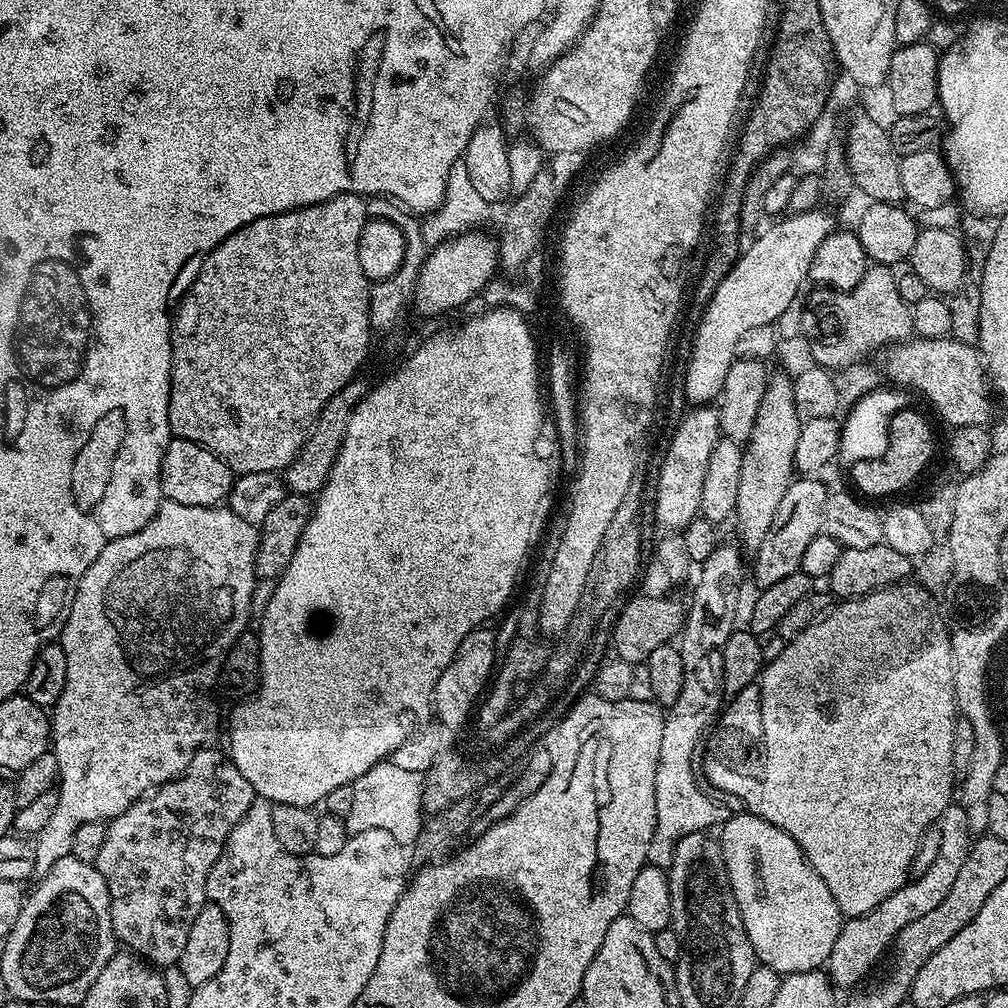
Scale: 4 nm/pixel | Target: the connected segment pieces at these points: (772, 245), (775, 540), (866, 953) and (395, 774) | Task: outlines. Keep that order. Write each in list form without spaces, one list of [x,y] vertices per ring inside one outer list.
[[[820,211],[793,212],[769,223],[772,225],[757,235],[750,250],[740,253],[730,274],[722,278],[692,340],[692,353],[684,375],[684,398],[689,405],[711,405],[719,397],[722,382],[726,382],[726,373],[730,371],[733,360],[737,359],[734,346],[738,338],[746,330],[775,325],[776,319],[795,302],[800,287],[808,280],[814,250],[818,250],[818,246],[822,246],[822,238],[834,230],[831,214]]]
[[[796,478],[786,490],[782,503],[778,505],[778,514],[774,514],[774,522],[770,522],[770,530],[766,530],[766,538],[762,538],[762,546],[750,560],[750,576],[756,579],[757,589],[763,590],[774,586],[782,578],[800,571],[802,553],[808,549],[810,542],[822,532],[822,514],[826,506],[829,489],[818,478]]]
[[[953,802],[940,815],[938,829],[940,841],[936,844],[936,857],[924,868],[921,876],[913,875],[907,884],[903,884],[886,902],[882,902],[874,910],[864,916],[853,916],[845,919],[840,925],[838,939],[834,942],[834,950],[830,950],[830,958],[826,965],[829,980],[837,989],[852,988],[860,984],[868,976],[868,971],[876,964],[880,955],[887,953],[890,946],[895,945],[896,936],[910,922],[930,914],[930,910],[938,910],[942,906],[942,898],[954,886],[958,874],[966,862],[966,854],[970,854],[974,843],[974,833],[966,822],[966,810],[960,808],[959,803]]]
[[[390,762],[376,764],[354,783],[350,814],[344,817],[349,833],[362,830],[386,830],[405,846],[415,845],[423,822],[423,779],[421,773],[402,770]]]

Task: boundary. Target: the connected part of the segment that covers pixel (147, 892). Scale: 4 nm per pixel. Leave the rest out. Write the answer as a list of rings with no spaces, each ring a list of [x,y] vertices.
[[[205,746],[198,749],[194,756],[190,758],[190,764],[186,766],[186,770],[177,780],[170,780],[156,791],[149,792],[141,800],[135,800],[122,814],[118,814],[114,819],[107,821],[106,838],[102,842],[102,850],[98,850],[95,866],[102,874],[102,878],[108,883],[112,933],[116,935],[117,941],[125,949],[135,952],[137,956],[143,958],[147,963],[159,966],[161,969],[179,965],[182,950],[186,950],[186,934],[190,930],[190,922],[194,922],[194,918],[198,918],[198,910],[202,910],[202,906],[208,900],[206,878],[210,874],[214,862],[218,862],[230,830],[234,830],[234,826],[242,820],[246,810],[250,810],[253,800],[257,799],[256,791],[250,786],[250,782],[246,782],[246,778],[242,778],[238,766],[234,766],[234,762],[227,751],[220,749],[219,752],[214,747]]]

